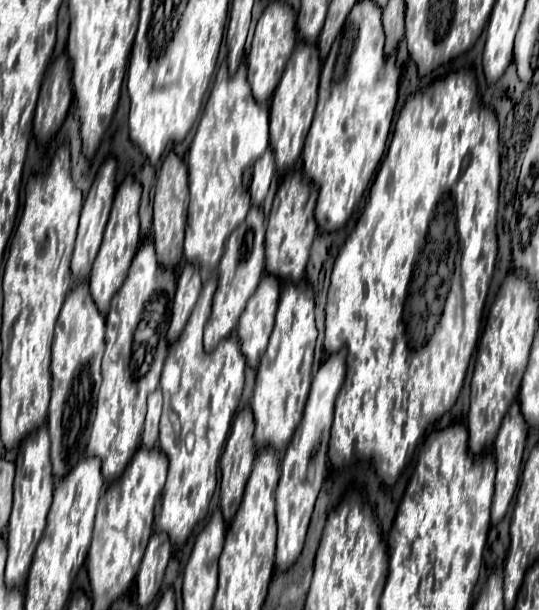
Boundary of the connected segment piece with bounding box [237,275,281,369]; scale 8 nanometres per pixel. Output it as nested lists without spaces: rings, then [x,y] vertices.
[[[263,275],[255,295],[249,299],[247,309],[241,315],[237,337],[241,341],[241,353],[245,355],[251,369],[259,367],[259,361],[267,349],[267,341],[275,325],[279,293],[279,281],[271,275]]]

